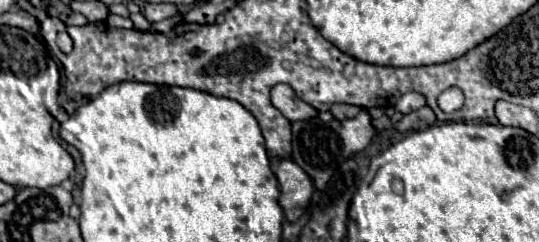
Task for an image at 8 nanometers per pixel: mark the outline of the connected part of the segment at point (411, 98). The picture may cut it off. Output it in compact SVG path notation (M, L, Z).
M411 91L411 93L405 93L405 95L397 101L395 109L401 111L401 113L411 113L411 111L415 111L415 109L421 109L423 105L425 105L425 97L423 97L421 93Z

